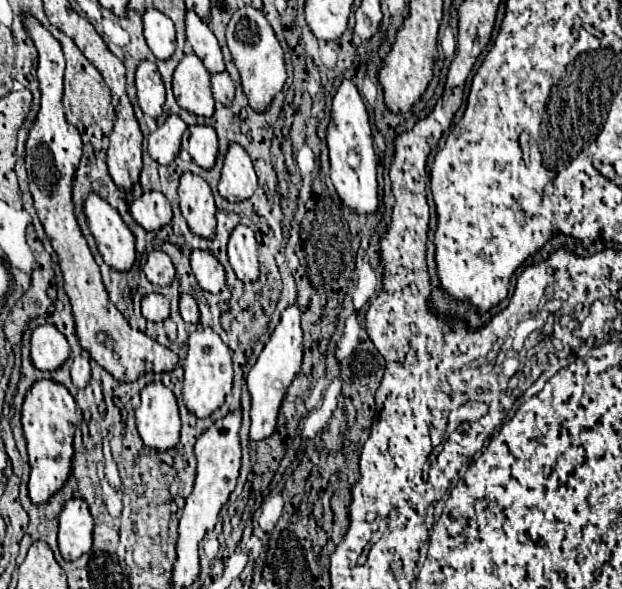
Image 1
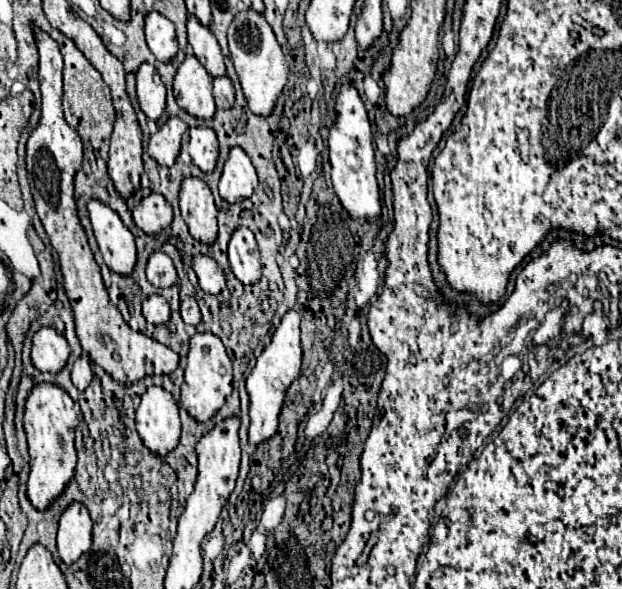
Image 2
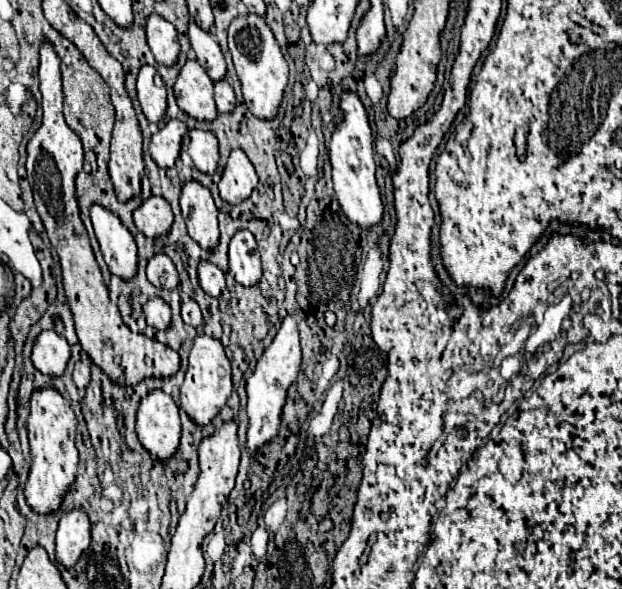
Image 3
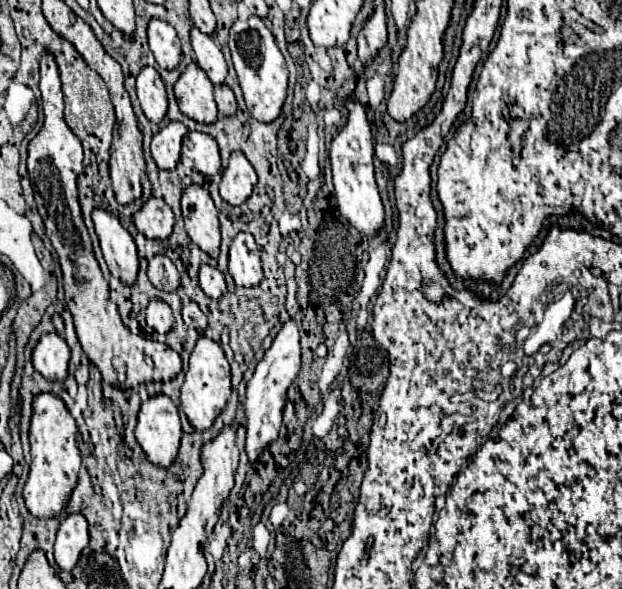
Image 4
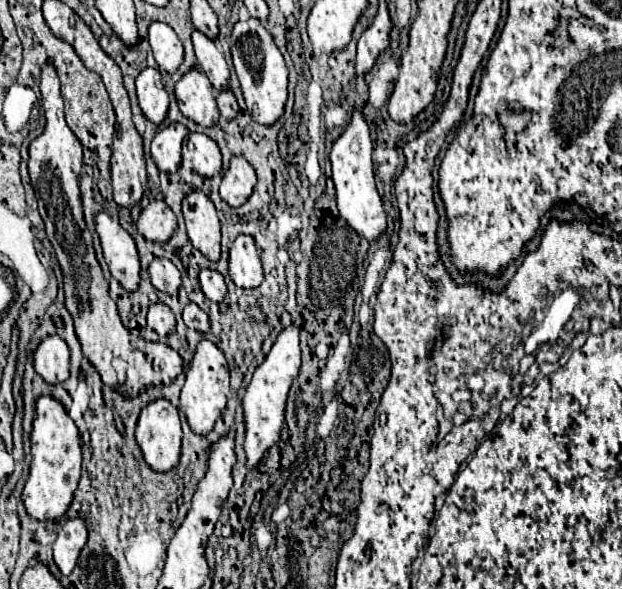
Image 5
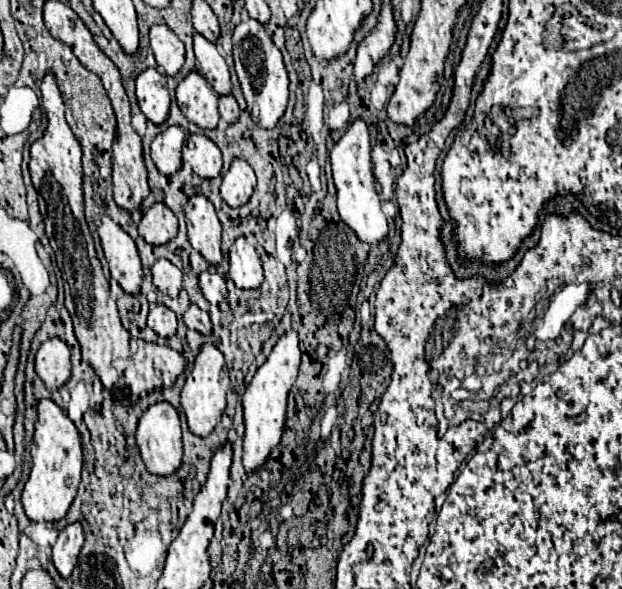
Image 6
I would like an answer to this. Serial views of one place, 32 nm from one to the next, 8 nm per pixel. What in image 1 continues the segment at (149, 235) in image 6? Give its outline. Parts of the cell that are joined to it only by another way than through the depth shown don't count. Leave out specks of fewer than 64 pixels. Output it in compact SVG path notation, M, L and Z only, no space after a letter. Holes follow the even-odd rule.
M156 190L144 192L140 198L136 198L130 204L130 212L144 230L160 230L172 220L172 208L166 196Z

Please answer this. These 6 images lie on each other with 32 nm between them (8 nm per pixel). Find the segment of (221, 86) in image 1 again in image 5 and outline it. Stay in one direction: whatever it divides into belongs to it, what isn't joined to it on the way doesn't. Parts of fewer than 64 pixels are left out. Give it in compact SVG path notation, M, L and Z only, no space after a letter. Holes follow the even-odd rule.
M228 88L218 90L216 102L218 102L218 110L220 110L220 116L222 116L222 118L232 120L232 118L238 114L238 102L236 102L234 94L232 94Z

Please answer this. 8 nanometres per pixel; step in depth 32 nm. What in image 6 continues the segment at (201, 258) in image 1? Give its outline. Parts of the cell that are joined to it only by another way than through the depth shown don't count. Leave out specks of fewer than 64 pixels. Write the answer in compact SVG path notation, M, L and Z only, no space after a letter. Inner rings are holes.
M212 270L202 272L200 274L200 288L210 304L218 304L226 298L226 282L218 272L212 272Z

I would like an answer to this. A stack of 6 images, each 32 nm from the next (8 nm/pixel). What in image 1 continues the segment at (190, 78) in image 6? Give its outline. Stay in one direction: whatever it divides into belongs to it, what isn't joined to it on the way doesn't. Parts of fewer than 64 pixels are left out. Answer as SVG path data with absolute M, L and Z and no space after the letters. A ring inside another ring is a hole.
M186 52L180 64L176 66L172 88L174 88L176 102L184 110L198 116L214 114L210 72L204 68L202 60L194 52Z

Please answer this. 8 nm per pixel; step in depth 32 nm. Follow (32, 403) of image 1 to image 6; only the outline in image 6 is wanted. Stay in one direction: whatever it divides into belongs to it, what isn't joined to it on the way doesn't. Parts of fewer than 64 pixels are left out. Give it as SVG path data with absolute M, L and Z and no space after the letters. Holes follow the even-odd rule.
M50 398L38 402L38 420L34 424L32 444L32 470L22 492L24 512L32 522L56 522L66 516L78 484L82 468L82 442L74 422Z

